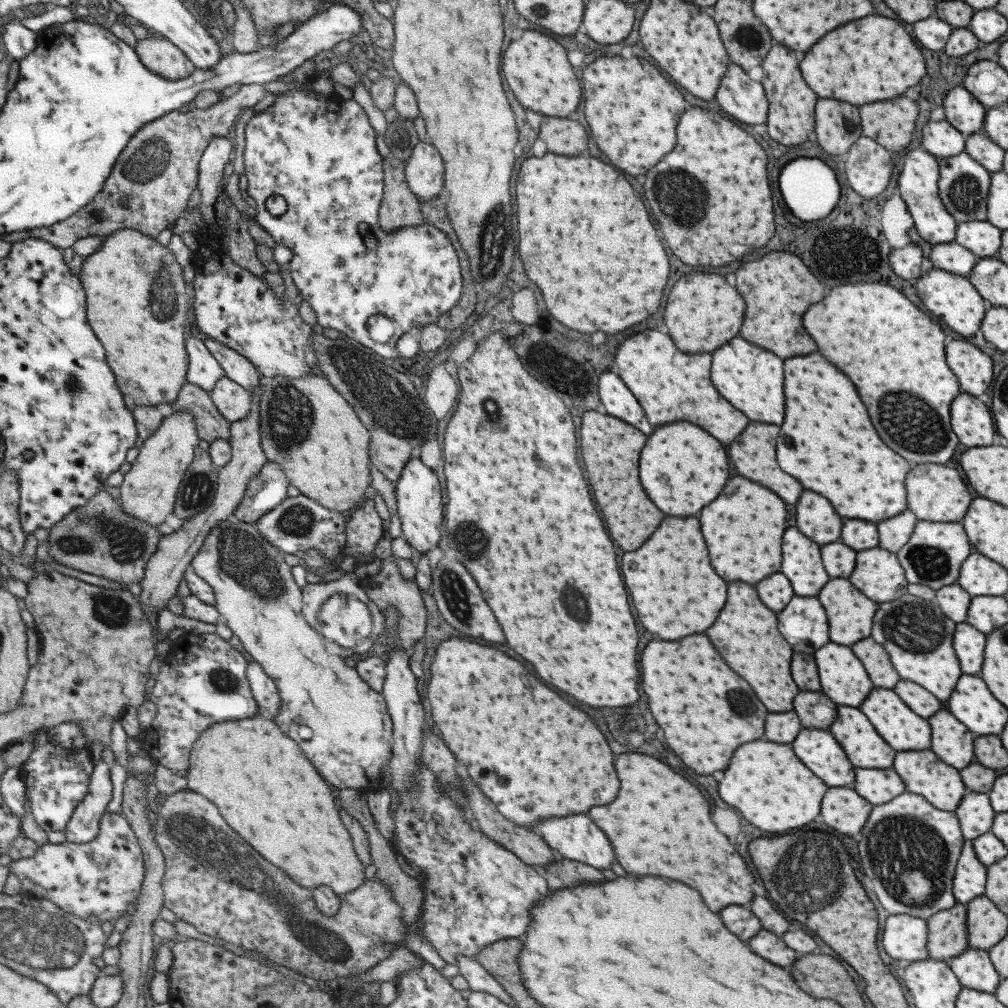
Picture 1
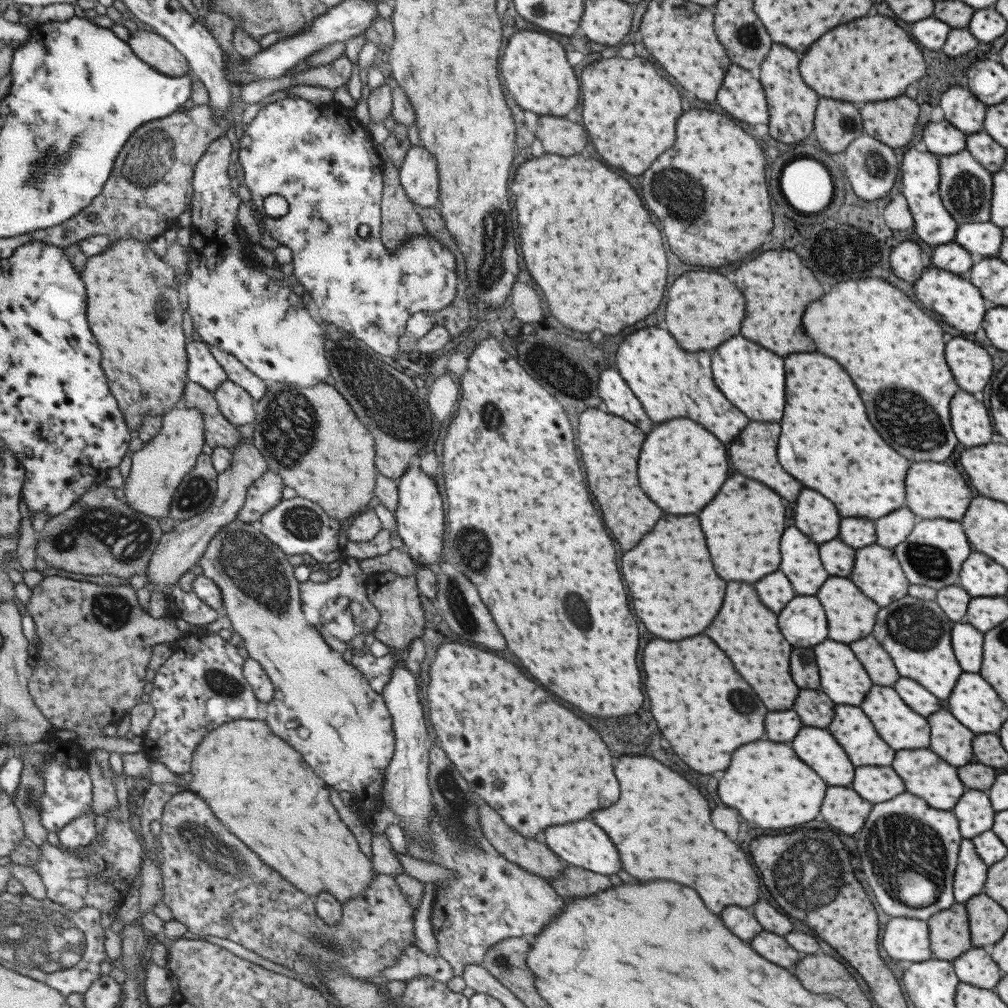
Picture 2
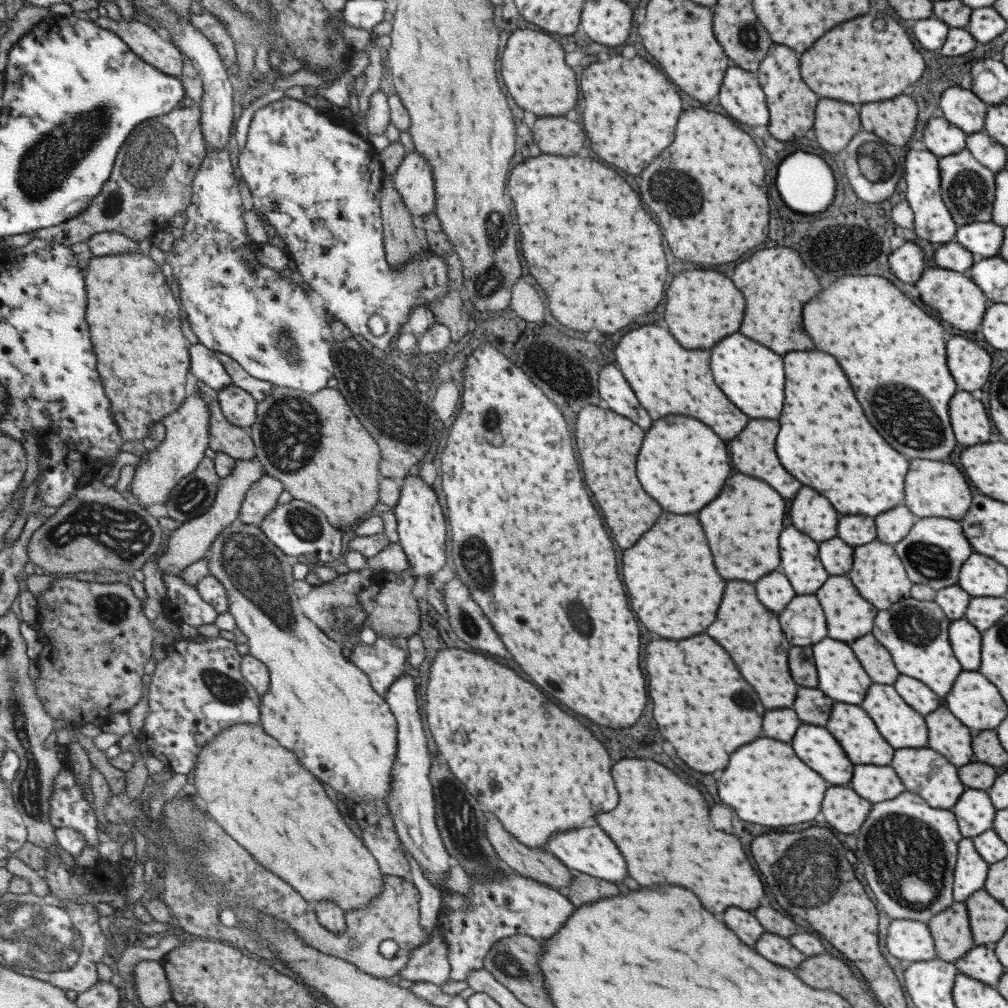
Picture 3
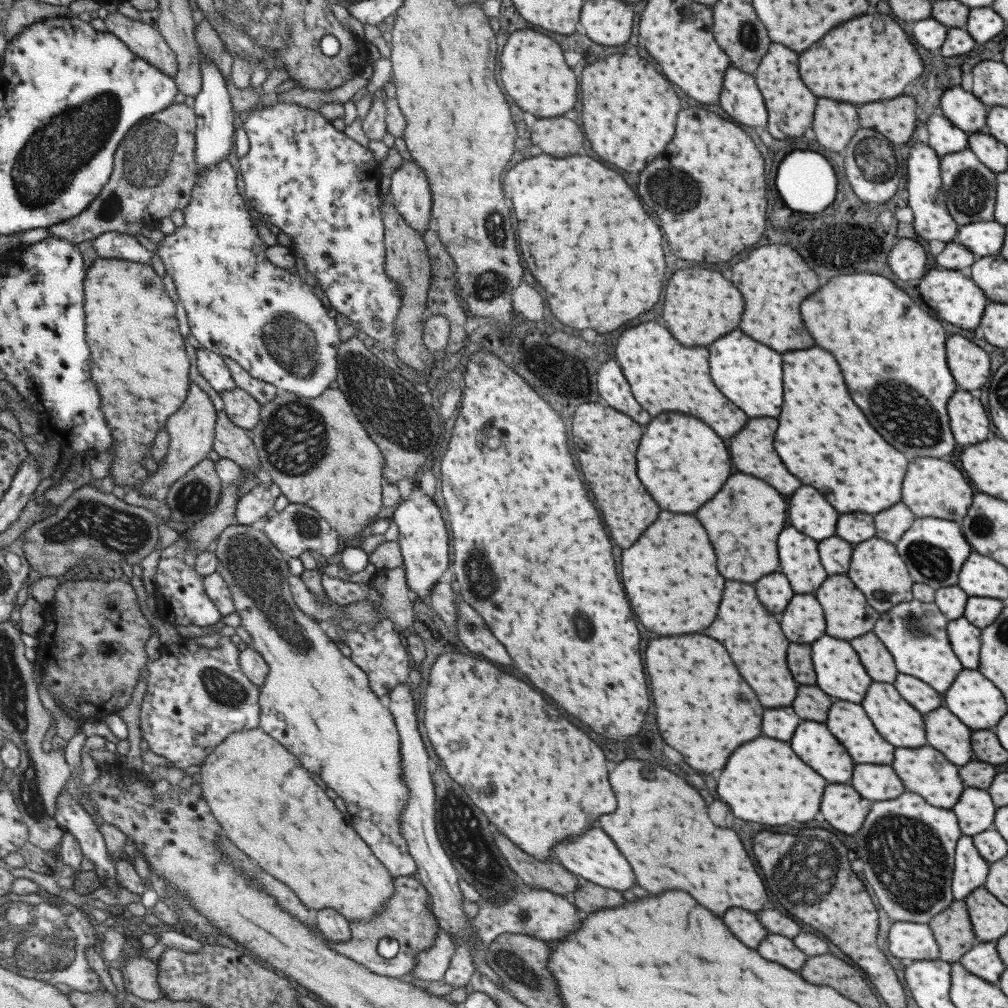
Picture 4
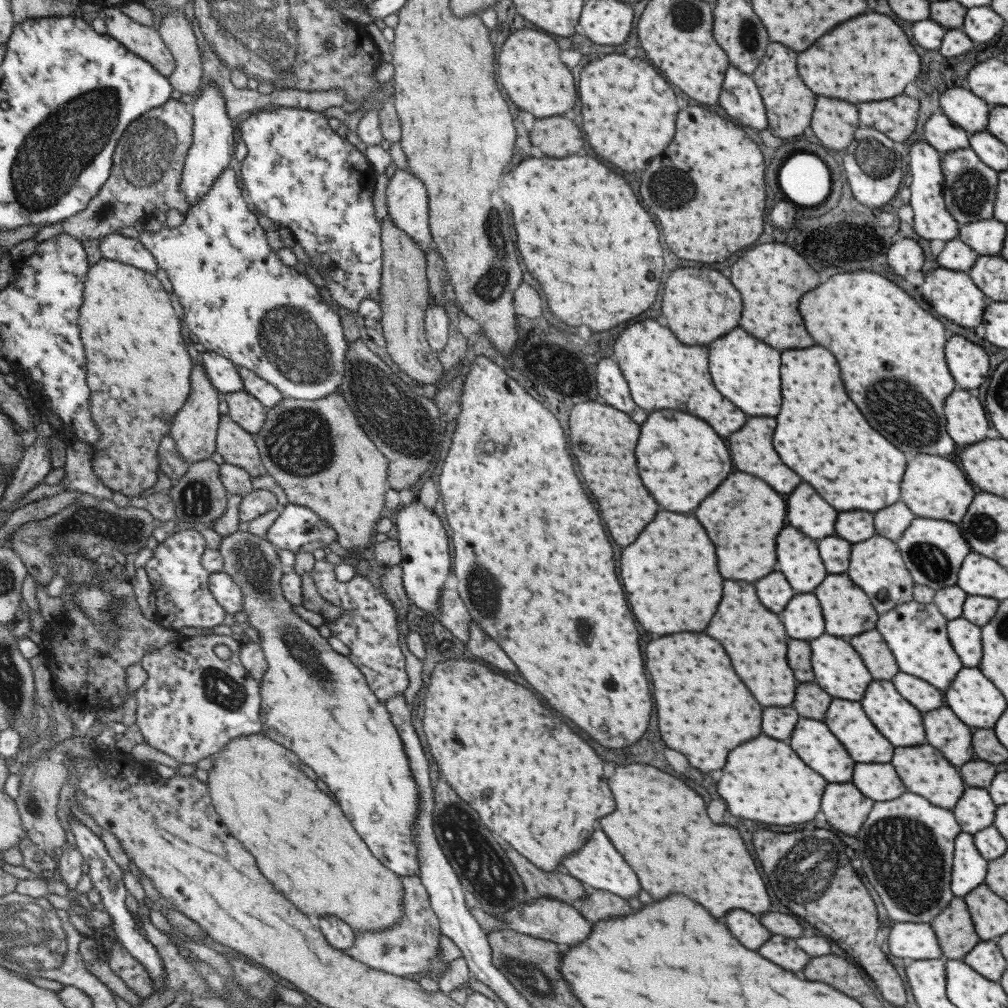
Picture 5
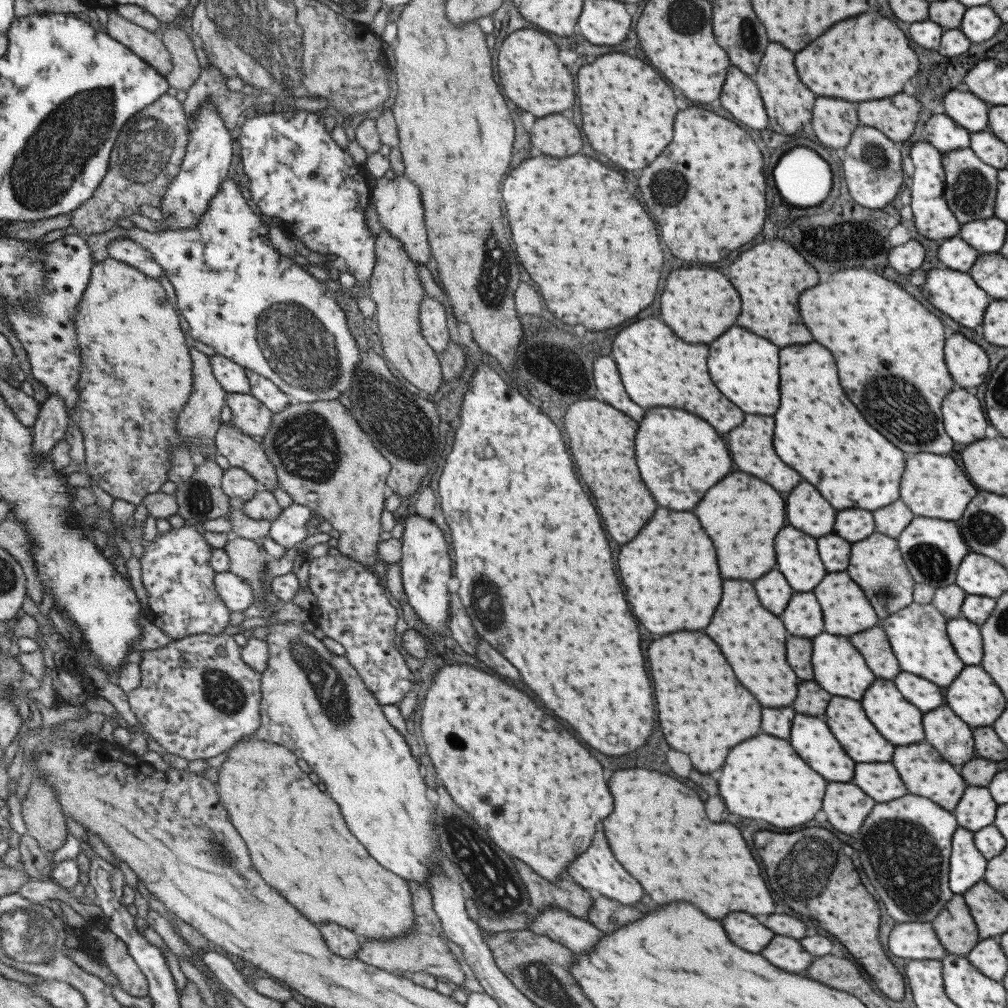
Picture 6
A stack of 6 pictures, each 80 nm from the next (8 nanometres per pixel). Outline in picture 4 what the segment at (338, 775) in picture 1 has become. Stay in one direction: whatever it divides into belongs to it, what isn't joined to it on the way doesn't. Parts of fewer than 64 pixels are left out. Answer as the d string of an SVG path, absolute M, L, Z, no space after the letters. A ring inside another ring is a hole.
M237 523L226 528L218 537L214 553L219 559L219 568L217 568L218 573L227 581L227 585L229 585L229 589L231 589L231 593L233 593L236 606L235 615L240 618L240 624L252 637L252 646L261 653L261 656L263 656L270 665L270 674L267 677L266 684L260 689L260 703L262 704L262 724L260 728L279 740L281 744L285 744L287 748L291 748L291 752L295 752L295 754L299 756L299 760L303 760L303 764L305 764L307 770L311 770L311 772L315 772L315 774L321 774L321 776L323 776L321 780L325 780L325 782L329 784L329 788L333 788L335 792L339 792L339 796L341 796L341 798L347 802L347 806L349 806L349 818L353 820L355 828L359 828L359 834L363 836L363 840L367 840L367 844L371 846L372 851L388 868L387 872L389 872L393 878L409 875L415 876L417 865L414 863L414 859L409 853L409 846L406 844L406 840L403 840L401 835L401 824L398 823L400 810L407 798L406 784L401 780L400 775L401 767L398 732L395 728L393 717L389 710L387 710L387 704L384 698L380 697L378 693L371 688L368 674L358 664L355 664L355 661L351 660L351 657L343 656L343 652L341 652L339 645L333 642L333 640L325 634L325 626L310 617L307 613L304 613L302 609L299 608L299 605L296 604L294 594L290 589L289 579L293 574L290 570L289 556L284 552L281 552L275 544L271 542L271 539L266 535L262 527L258 527L257 525L241 525Z

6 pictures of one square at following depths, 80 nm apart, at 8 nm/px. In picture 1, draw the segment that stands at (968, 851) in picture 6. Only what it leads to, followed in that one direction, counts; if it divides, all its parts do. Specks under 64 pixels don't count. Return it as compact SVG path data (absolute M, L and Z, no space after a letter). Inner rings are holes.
M964 840L952 878L953 898L959 904L966 904L975 896L983 895L986 880L986 866L975 856L972 841Z

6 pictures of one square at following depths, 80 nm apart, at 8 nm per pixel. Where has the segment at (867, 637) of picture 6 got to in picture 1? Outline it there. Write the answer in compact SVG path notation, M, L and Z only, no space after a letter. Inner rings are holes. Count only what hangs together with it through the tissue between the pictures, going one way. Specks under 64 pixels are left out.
M865 638L865 640L855 642L851 646L851 650L863 664L873 686L877 686L877 688L893 688L895 686L899 676L891 668L891 662L887 660L885 650L879 644L875 644L871 638Z

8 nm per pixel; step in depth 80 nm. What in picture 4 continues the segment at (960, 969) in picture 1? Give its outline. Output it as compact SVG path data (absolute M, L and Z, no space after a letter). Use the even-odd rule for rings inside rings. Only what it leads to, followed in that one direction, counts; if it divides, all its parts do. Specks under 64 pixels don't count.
M993 942L978 943L958 960L958 963L981 980L997 984L1000 974L1006 969L997 955Z

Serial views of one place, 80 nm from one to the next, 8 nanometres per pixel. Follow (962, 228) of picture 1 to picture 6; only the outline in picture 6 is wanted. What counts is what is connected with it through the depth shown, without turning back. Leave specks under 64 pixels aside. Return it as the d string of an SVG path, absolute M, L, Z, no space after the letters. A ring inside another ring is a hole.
M991 217L989 220L973 220L963 224L959 238L979 254L997 252L1003 244L1006 226L1002 220Z

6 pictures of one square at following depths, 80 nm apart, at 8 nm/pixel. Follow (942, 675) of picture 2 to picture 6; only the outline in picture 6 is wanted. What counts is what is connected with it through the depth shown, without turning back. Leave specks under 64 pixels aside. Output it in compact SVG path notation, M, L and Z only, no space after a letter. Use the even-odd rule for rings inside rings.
M911 602L905 608L900 608L887 616L879 626L887 634L891 650L897 658L900 670L923 676L937 686L949 686L955 680L957 672L963 668L963 662L955 654L950 640L946 635L947 619L931 604Z

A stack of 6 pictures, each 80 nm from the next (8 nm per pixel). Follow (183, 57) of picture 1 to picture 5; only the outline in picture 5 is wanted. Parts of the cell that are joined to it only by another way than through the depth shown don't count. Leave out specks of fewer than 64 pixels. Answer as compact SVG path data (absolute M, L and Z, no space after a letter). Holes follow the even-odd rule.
M106 6L103 11L110 36L121 41L131 52L150 61L163 76L170 77L175 72L177 64L174 54L166 46L161 33L126 16L119 6Z

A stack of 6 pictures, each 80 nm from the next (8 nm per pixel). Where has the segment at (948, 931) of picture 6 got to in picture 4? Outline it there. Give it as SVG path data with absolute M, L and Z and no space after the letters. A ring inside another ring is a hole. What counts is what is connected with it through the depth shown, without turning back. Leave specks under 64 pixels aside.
M961 900L951 902L926 924L931 929L938 946L939 959L943 962L958 962L973 945L979 943L971 932L967 910Z

